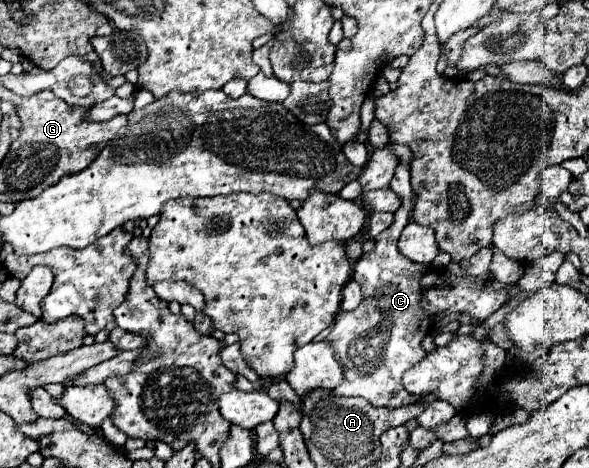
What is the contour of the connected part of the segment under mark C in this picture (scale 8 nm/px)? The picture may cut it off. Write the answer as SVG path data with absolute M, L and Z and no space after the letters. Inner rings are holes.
M406 164L396 166L390 188L402 200L400 210L394 214L394 224L374 238L376 246L354 264L352 272L352 278L360 284L364 298L356 310L340 310L336 314L326 340L336 350L336 360L340 362L344 372L342 384L332 390L336 396L360 396L372 402L372 406L400 408L426 398L426 394L408 394L408 390L404 390L402 386L402 374L426 356L426 352L422 350L422 340L432 330L434 320L440 320L446 314L466 312L470 318L482 322L504 304L508 294L492 290L492 284L496 280L490 272L476 278L446 278L446 274L438 274L430 266L414 264L404 258L398 252L396 242L402 228L411 220L414 206L410 170ZM476 280L482 280L482 284L478 288L472 288L470 284Z

